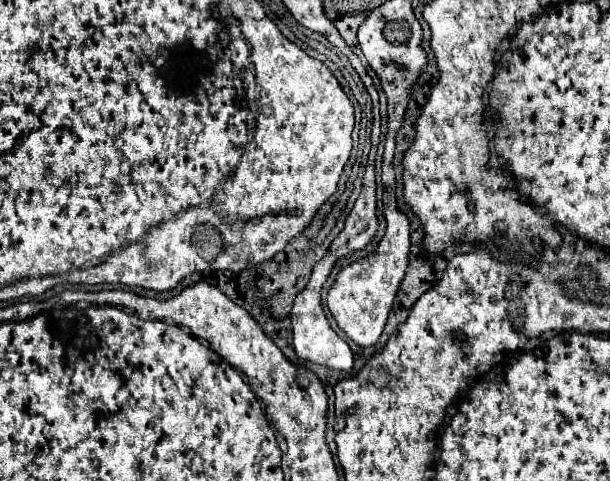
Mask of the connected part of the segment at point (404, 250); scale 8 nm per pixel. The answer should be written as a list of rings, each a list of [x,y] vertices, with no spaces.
[[[385,183],[385,217],[387,217],[387,231],[379,243],[379,249],[369,257],[341,269],[335,285],[327,295],[327,305],[337,321],[337,325],[361,347],[371,347],[377,343],[385,321],[391,313],[395,295],[401,287],[409,265],[409,217],[397,209],[395,201],[395,183]]]

